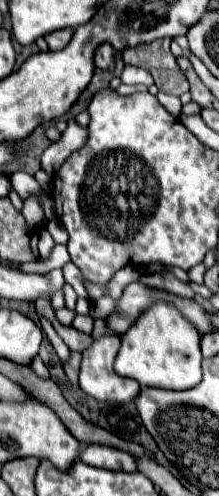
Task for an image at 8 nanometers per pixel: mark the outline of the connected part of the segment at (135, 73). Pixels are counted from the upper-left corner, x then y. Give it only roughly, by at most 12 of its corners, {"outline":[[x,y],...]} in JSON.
{"outline":[[125,66],[123,84],[151,86],[153,78],[141,66]]}

